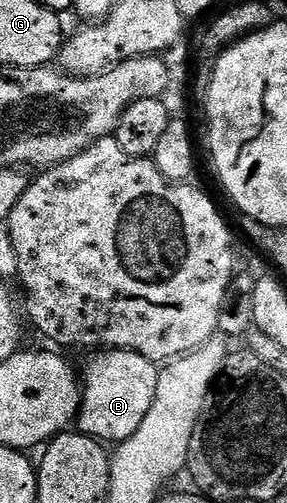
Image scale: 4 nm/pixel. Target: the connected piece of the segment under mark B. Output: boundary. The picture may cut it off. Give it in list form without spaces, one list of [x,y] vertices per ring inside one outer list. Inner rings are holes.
[[[104,348],[81,373],[81,400],[77,418],[78,432],[104,443],[118,443],[129,439],[149,415],[153,395],[157,395],[159,369],[156,362],[131,349]]]

